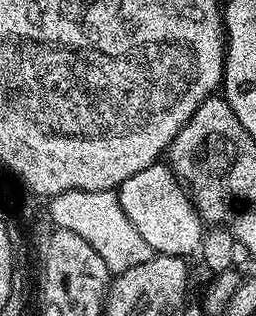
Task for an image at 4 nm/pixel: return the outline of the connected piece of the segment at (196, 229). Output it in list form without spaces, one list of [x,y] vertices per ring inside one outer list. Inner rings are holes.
[[[156,163],[145,167],[145,171],[137,171],[137,175],[129,175],[117,192],[121,211],[137,227],[137,235],[145,239],[152,254],[187,259],[190,253],[198,254],[202,250],[205,222],[170,165]]]

